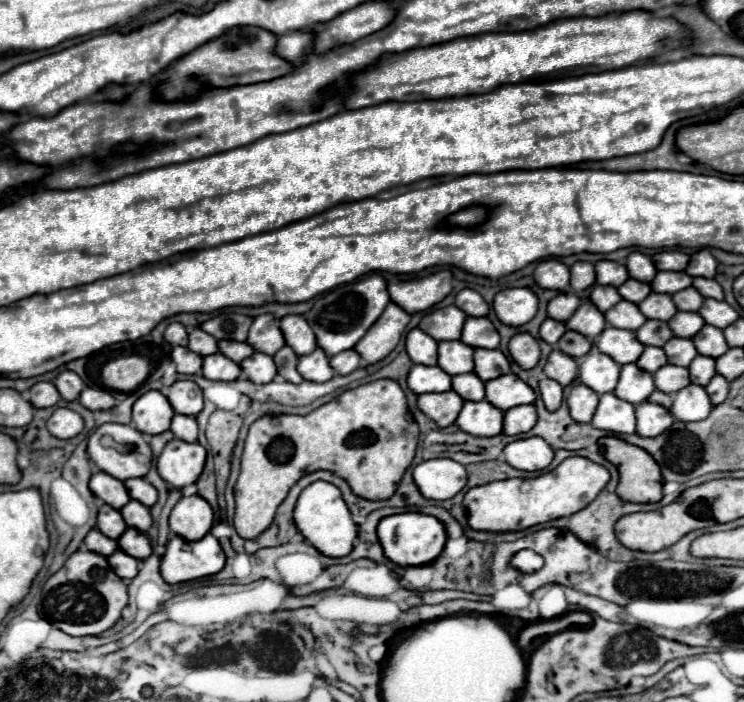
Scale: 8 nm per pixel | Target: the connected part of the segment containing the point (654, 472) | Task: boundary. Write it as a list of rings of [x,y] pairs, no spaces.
[[[604,436],[604,438],[600,438],[598,444],[600,444],[600,452],[604,454],[604,458],[618,466],[620,482],[618,482],[616,492],[622,500],[626,500],[626,502],[658,502],[658,500],[662,500],[660,466],[648,452],[644,452],[644,448],[628,444],[616,436]]]

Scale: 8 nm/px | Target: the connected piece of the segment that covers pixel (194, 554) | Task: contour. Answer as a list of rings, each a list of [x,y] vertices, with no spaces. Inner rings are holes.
[[[206,534],[196,542],[174,536],[162,556],[160,572],[168,584],[178,584],[220,572],[224,568],[224,560],[226,556],[222,546],[212,534]]]

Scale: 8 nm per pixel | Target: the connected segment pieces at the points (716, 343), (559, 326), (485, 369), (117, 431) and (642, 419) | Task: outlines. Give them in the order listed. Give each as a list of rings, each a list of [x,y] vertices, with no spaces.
[[[706,324],[694,338],[694,346],[698,350],[698,354],[702,356],[710,356],[710,358],[718,358],[724,352],[728,352],[728,344],[724,340],[724,334],[720,328]]]
[[[546,318],[542,322],[542,326],[540,326],[540,338],[544,342],[552,344],[552,346],[562,338],[564,332],[566,332],[566,324],[564,322],[558,322],[558,320],[552,320],[552,318]]]
[[[476,348],[474,350],[474,372],[480,376],[480,380],[488,382],[492,378],[504,376],[510,372],[510,362],[508,358],[498,350],[486,350],[486,348]]]
[[[102,424],[100,428],[96,428],[92,432],[92,436],[88,438],[88,456],[90,456],[90,460],[96,462],[96,466],[102,472],[106,472],[118,480],[146,476],[150,470],[150,462],[152,462],[152,450],[150,450],[148,442],[136,428],[132,428],[128,424]]]
[[[642,402],[636,408],[636,432],[640,436],[660,436],[672,426],[674,418],[668,408],[654,404],[654,402]]]

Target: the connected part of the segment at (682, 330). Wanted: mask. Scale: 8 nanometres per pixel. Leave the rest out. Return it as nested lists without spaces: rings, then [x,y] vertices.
[[[676,312],[676,316],[668,320],[668,326],[674,336],[692,338],[704,326],[704,318],[698,312]]]

